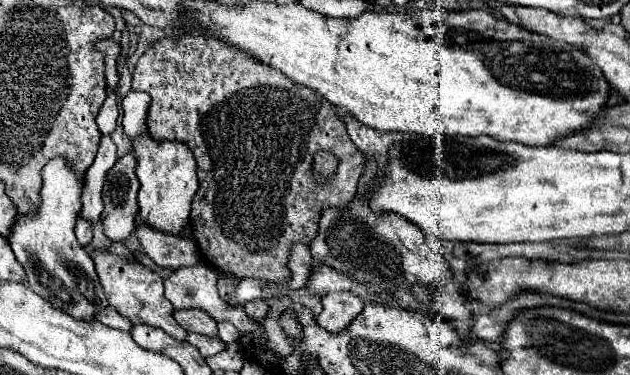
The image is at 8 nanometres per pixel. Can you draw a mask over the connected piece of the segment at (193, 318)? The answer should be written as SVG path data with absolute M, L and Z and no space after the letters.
M175 310L175 320L187 330L195 334L203 334L207 338L219 338L217 322L205 310Z

